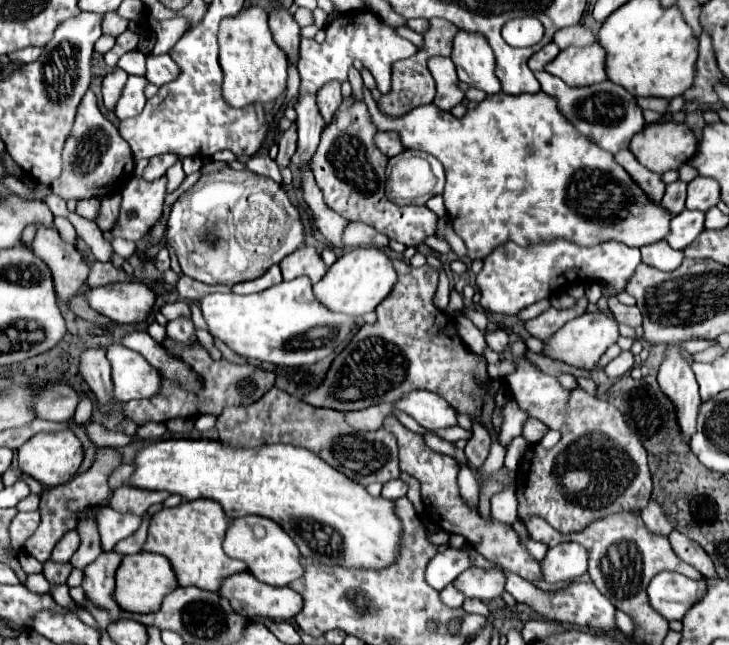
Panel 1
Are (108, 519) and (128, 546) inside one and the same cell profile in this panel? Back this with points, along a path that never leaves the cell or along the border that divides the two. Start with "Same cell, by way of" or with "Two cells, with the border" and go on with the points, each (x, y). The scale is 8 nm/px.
Two cells, with the border (115, 549), (115, 546), (121, 540), (128, 538), (137, 531), (137, 528), (141, 525), (142, 517)

